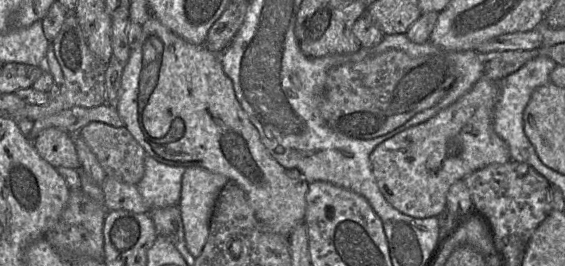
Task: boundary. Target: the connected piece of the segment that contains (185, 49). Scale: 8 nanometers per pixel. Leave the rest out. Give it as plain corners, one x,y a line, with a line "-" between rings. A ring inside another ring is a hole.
155,17
150,18
142,26
142,35
135,48
131,50
129,60
123,66
121,77
121,88
119,97
114,104
119,116
124,122
124,126
133,135
136,141
144,148
147,155
153,157
157,161
172,165
172,166
188,166
198,165
206,170
221,174
229,179
229,181
236,182
246,193
248,201
255,211
256,217
272,231
290,236
291,232
301,223
304,222
306,211
306,194
308,191
308,182
301,177
295,177
292,174
299,175
299,172
294,169
285,169
271,155
267,152
266,148
260,141
258,130
249,120
246,112
238,102
232,82
223,71
220,63
219,55
211,52
203,45
193,45
170,31

